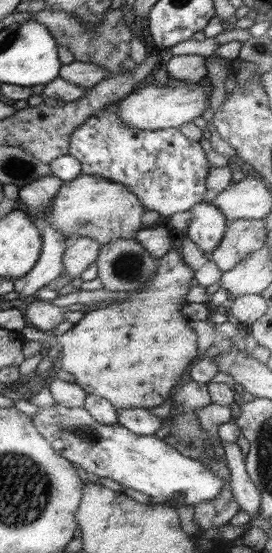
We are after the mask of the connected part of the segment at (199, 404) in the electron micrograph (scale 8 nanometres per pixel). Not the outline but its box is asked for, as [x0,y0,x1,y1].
[53,250,211,444]

